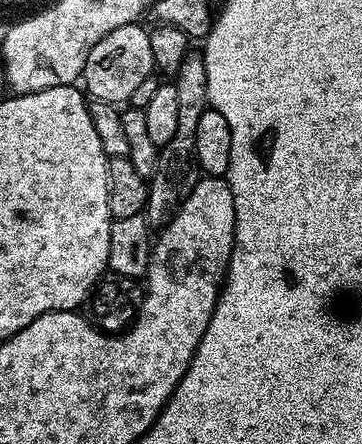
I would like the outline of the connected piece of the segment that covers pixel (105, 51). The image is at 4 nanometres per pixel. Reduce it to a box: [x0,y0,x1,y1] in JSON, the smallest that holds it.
[81,23,156,105]

